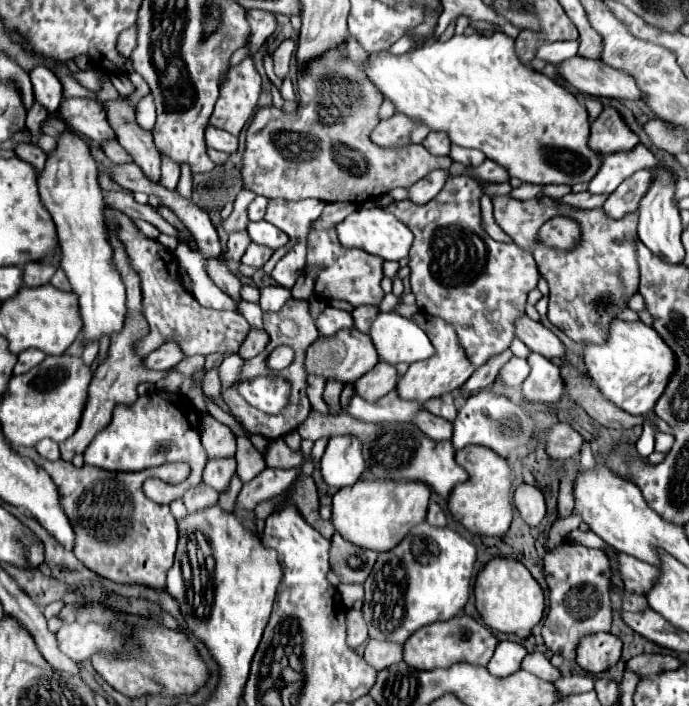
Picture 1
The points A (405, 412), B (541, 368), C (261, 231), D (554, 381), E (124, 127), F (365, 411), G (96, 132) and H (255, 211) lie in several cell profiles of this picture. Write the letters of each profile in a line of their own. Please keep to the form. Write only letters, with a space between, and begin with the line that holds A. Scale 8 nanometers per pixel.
A F
B D
C
E
G
H

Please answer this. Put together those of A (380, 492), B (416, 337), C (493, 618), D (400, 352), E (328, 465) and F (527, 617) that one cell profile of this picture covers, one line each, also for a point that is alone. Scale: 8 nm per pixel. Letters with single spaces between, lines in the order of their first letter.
A
B D
C F
E

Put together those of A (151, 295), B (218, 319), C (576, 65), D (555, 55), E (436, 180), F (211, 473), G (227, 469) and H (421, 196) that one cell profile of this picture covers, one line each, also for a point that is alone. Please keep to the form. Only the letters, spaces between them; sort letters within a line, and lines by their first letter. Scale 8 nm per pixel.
A B
C
D
E H
F G

